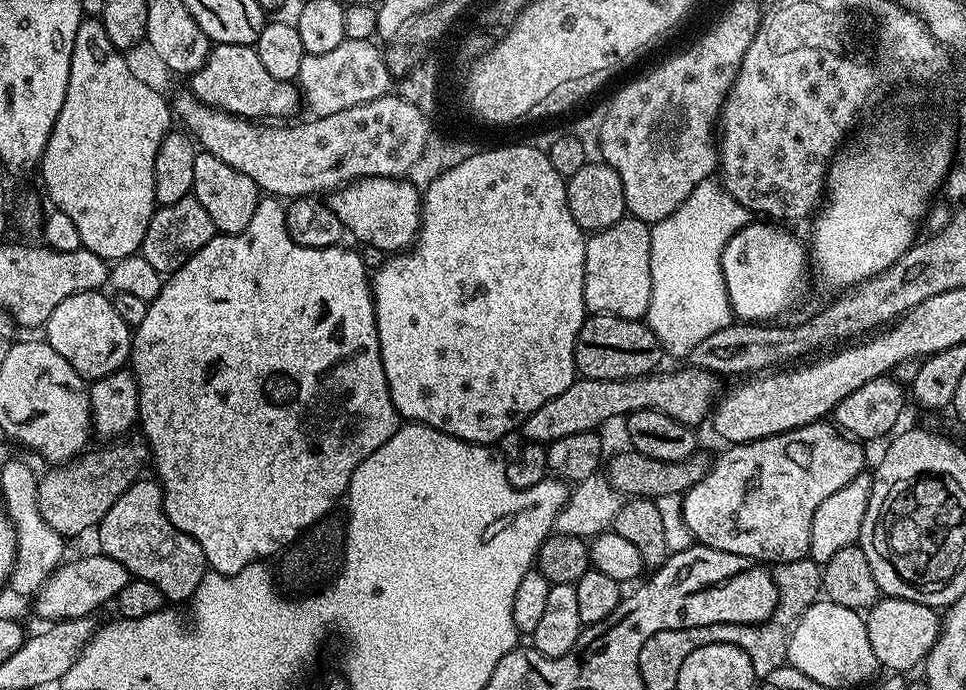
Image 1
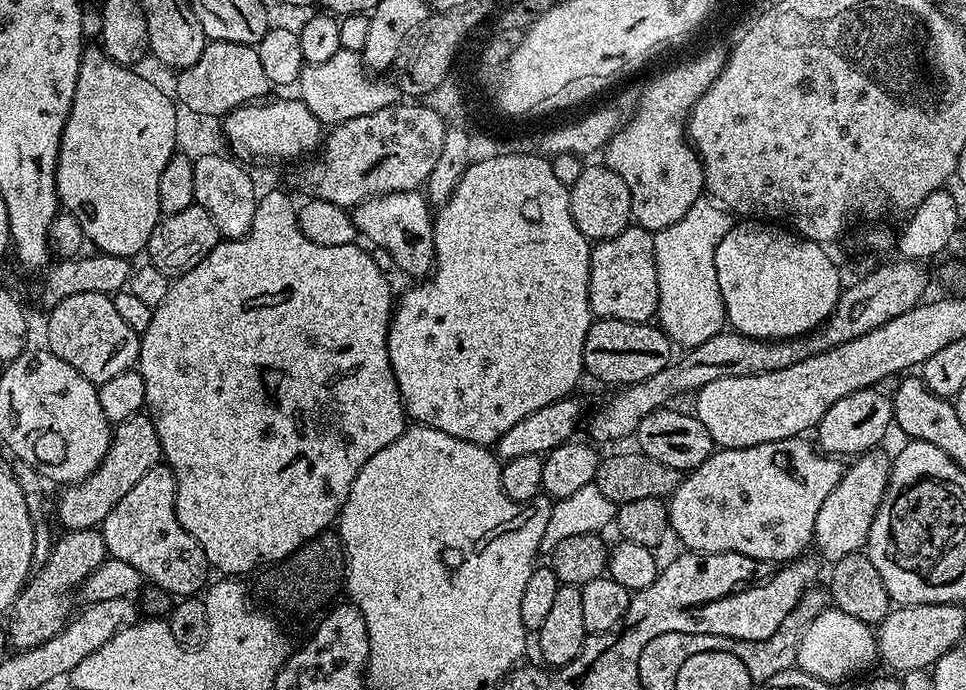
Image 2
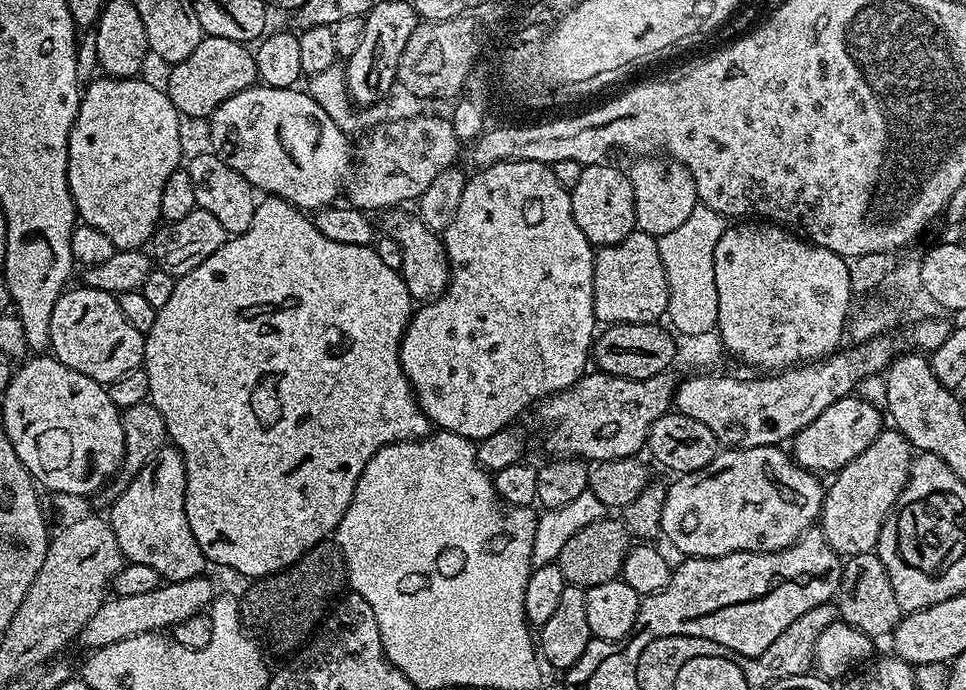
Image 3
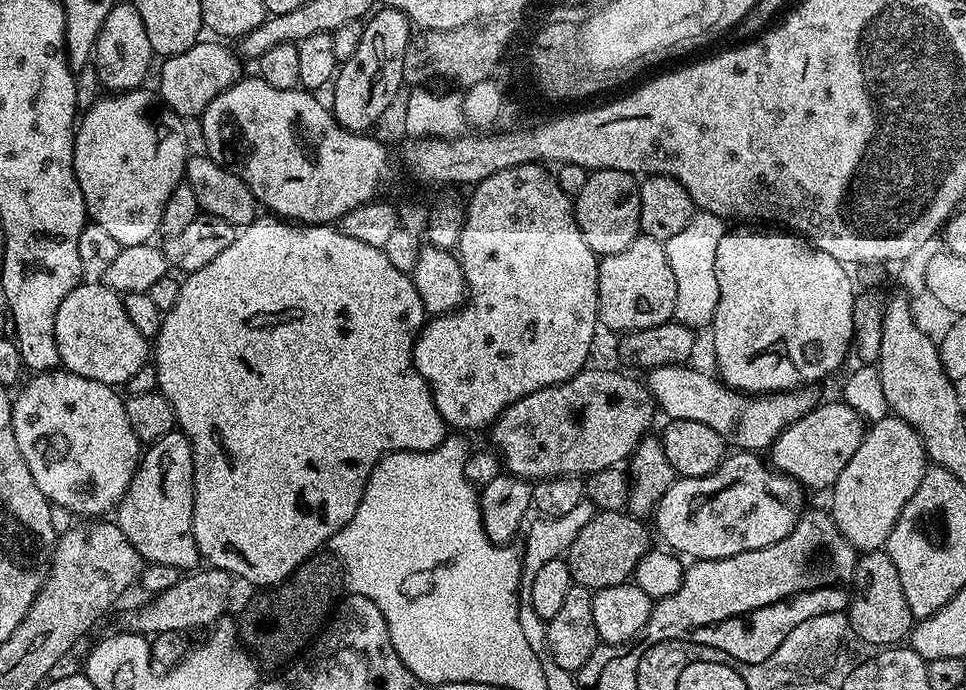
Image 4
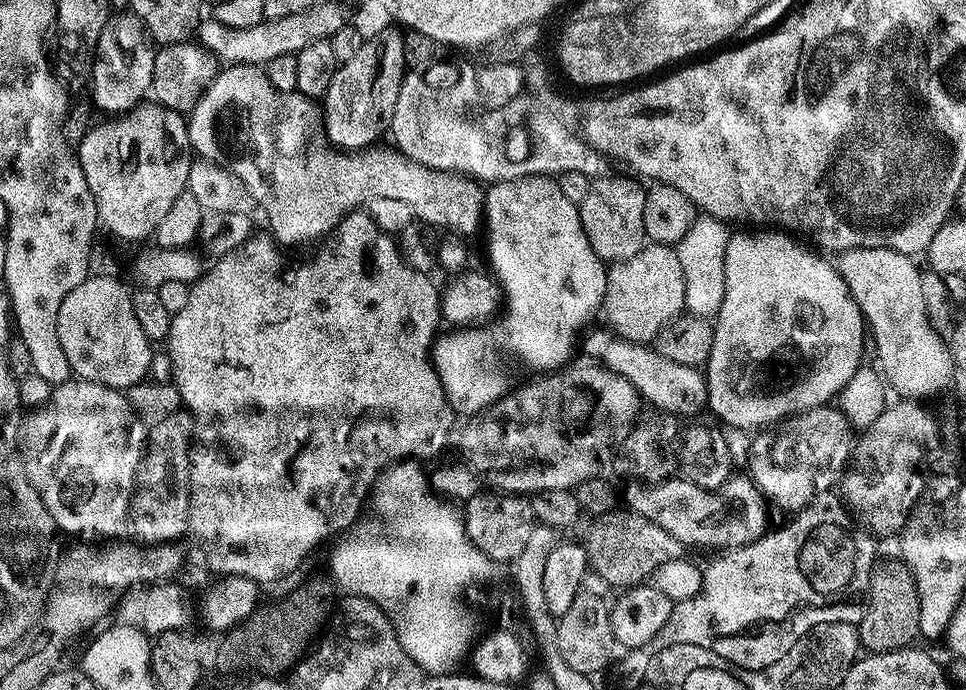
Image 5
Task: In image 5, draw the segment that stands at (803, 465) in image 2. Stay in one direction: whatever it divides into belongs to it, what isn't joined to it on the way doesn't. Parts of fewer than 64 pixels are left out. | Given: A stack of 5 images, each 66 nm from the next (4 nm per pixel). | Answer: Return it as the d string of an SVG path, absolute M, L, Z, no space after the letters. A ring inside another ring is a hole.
M736 474L729 479L722 488L724 500L719 496L721 495L719 491L698 486L693 480L687 478L673 478L651 486L632 487L636 488L632 488L628 492L627 507L633 512L650 518L650 522L658 522L658 526L662 526L662 530L666 530L666 534L674 534L674 538L678 538L678 542L682 542L689 549L720 548L716 550L731 550L741 548L744 544L749 544L765 536L770 528L768 508L764 505L766 496L757 488L755 481L747 475Z

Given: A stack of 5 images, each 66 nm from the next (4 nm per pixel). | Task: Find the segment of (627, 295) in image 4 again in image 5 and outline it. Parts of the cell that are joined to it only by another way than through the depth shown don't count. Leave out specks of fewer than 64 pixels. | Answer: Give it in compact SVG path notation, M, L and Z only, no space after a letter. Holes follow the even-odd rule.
M645 243L634 258L615 261L607 273L602 316L608 319L607 327L621 340L651 345L664 325L685 311L685 282L675 247Z

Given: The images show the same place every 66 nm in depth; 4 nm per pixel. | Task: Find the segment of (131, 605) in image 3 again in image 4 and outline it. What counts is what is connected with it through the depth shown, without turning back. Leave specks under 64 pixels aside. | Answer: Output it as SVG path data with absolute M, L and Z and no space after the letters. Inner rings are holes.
M208 566L205 569L191 571L168 590L157 593L129 615L127 627L143 635L155 636L166 631L190 632L192 628L215 625L225 615L234 578L221 568Z

